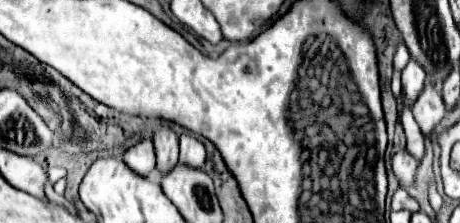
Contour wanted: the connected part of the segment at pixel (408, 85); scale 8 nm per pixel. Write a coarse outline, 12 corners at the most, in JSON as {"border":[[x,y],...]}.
{"border":[[411,59],[401,75],[411,107],[425,87],[425,71]]}

